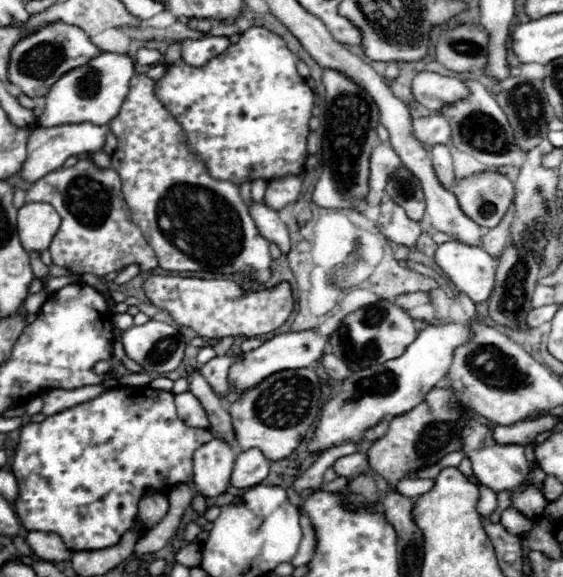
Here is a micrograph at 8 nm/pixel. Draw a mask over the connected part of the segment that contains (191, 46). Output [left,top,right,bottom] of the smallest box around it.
[182,36,230,66]

